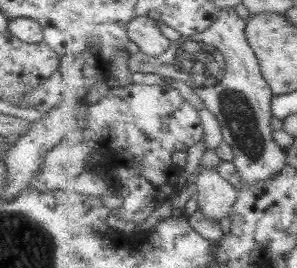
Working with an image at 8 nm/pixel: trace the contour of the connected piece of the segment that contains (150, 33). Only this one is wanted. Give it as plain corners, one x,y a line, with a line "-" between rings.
137,17
127,25
130,40
139,46
140,51
151,56
161,56
163,52
167,52
171,48
171,40
161,32
161,28
157,26
157,20
151,17

